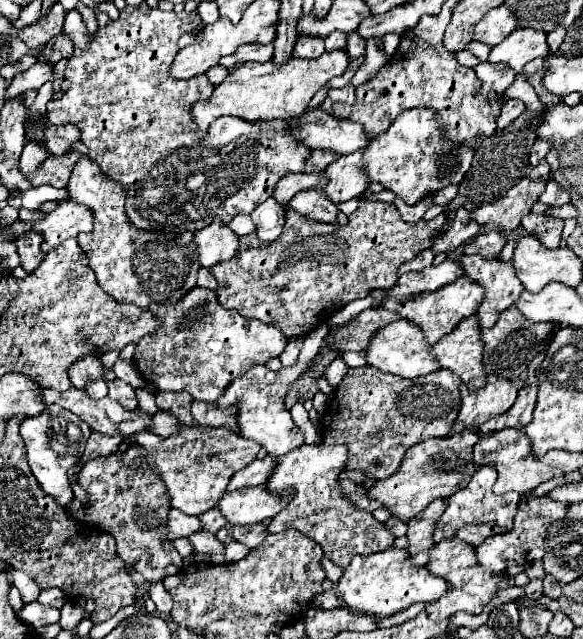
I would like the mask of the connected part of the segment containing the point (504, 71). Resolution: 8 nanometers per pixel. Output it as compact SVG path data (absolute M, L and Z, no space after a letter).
M487 61L479 63L479 67L475 67L475 73L483 81L483 93L495 91L499 95L505 95L505 89L517 77L517 73L513 73L513 69L509 69L507 65L491 65Z

